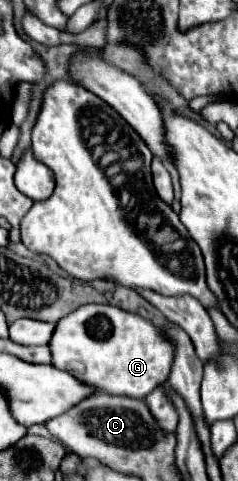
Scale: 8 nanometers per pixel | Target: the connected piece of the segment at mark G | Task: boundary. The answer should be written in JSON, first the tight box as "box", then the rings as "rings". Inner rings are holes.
{"box":[49,305,173,399],"rings":[[[81,305],[65,315],[49,341],[51,365],[107,395],[143,399],[159,387],[171,369],[173,345],[147,319],[115,305]]]}

